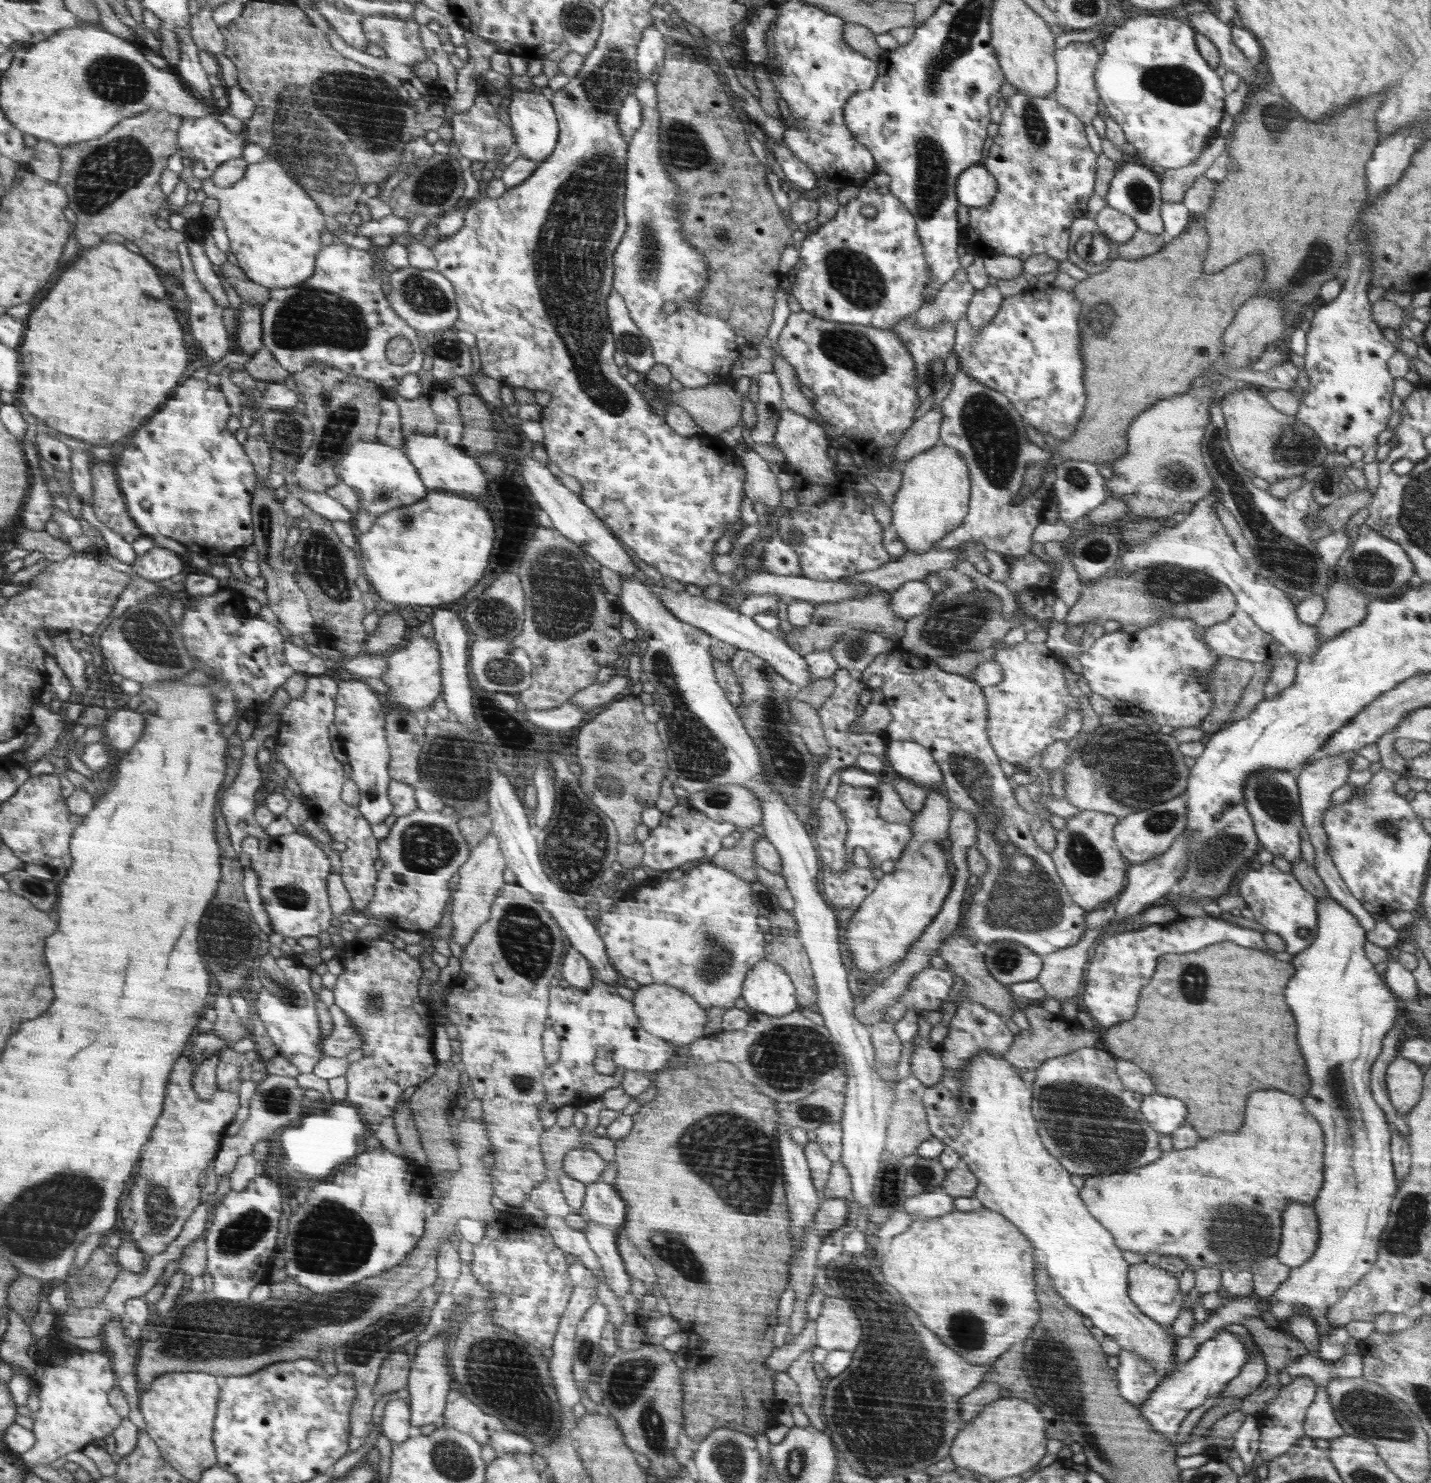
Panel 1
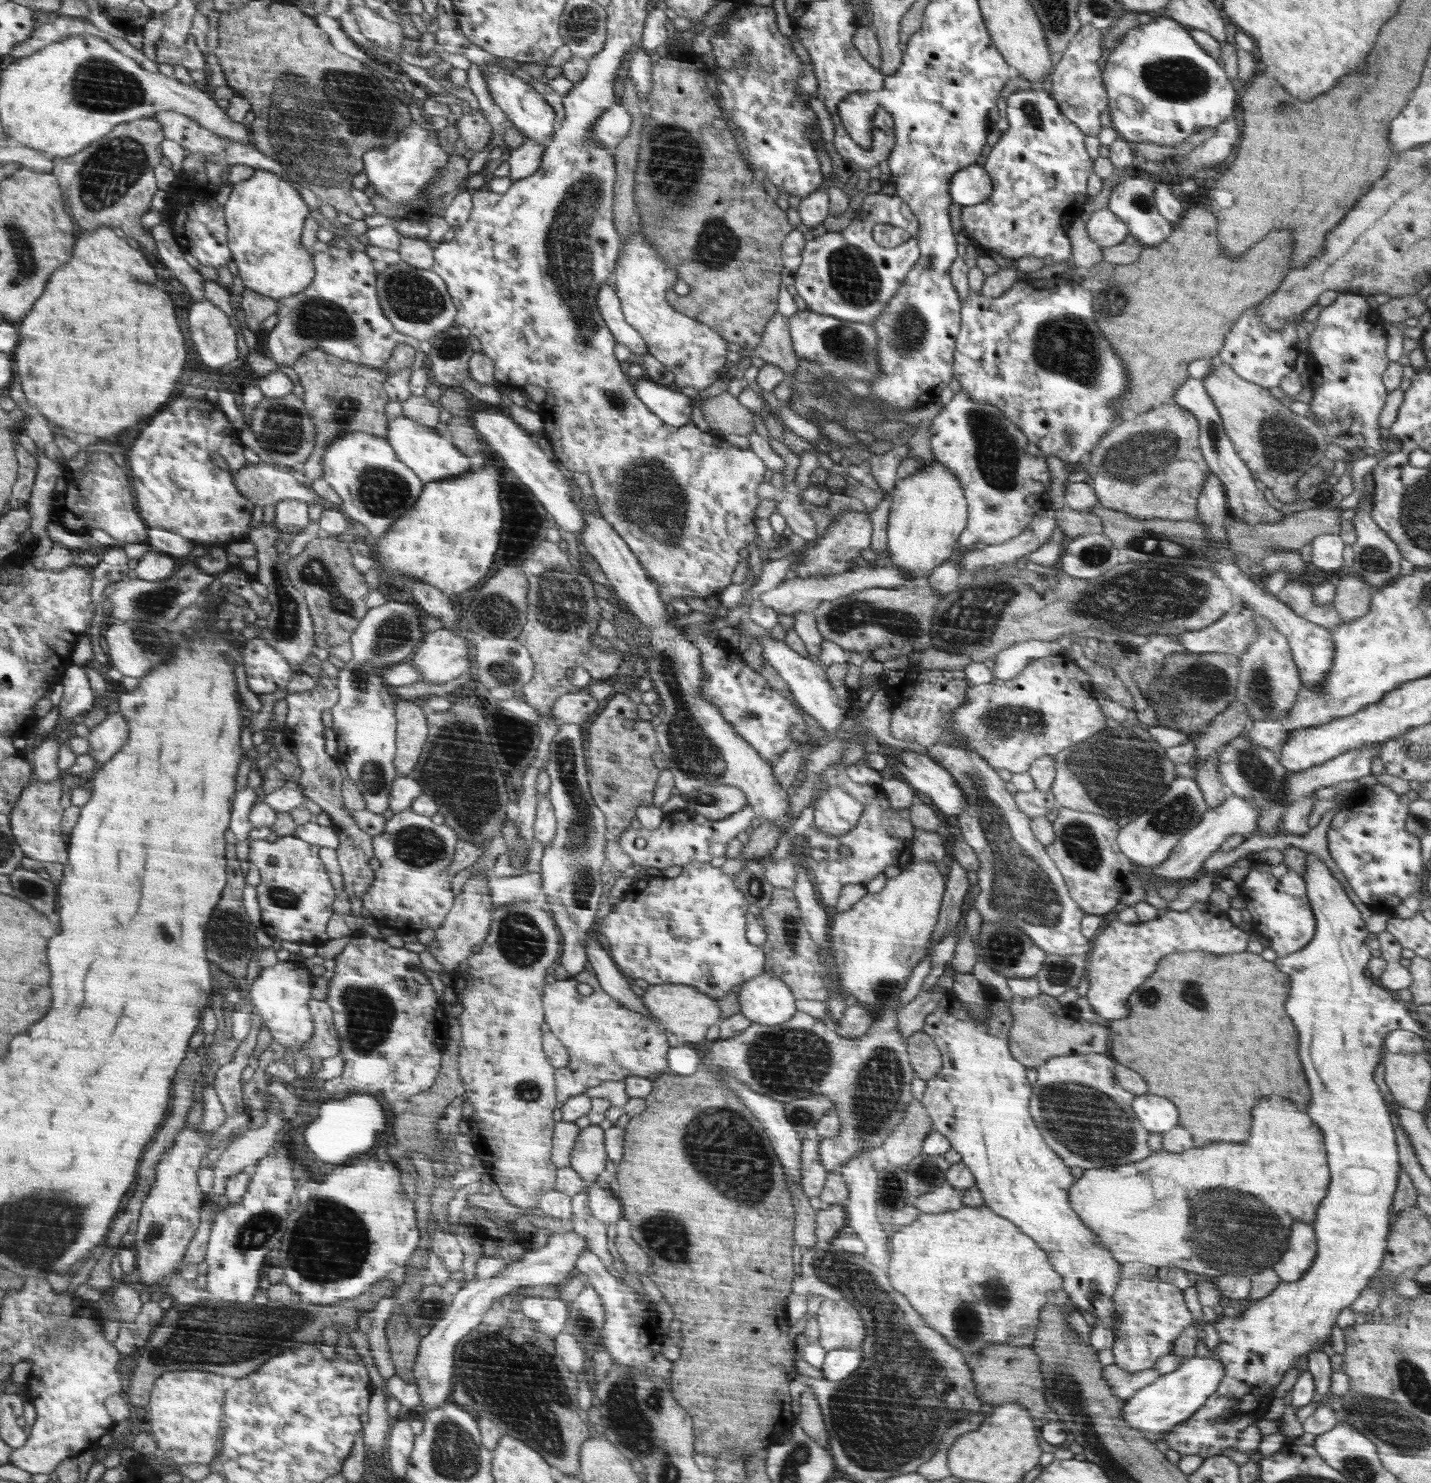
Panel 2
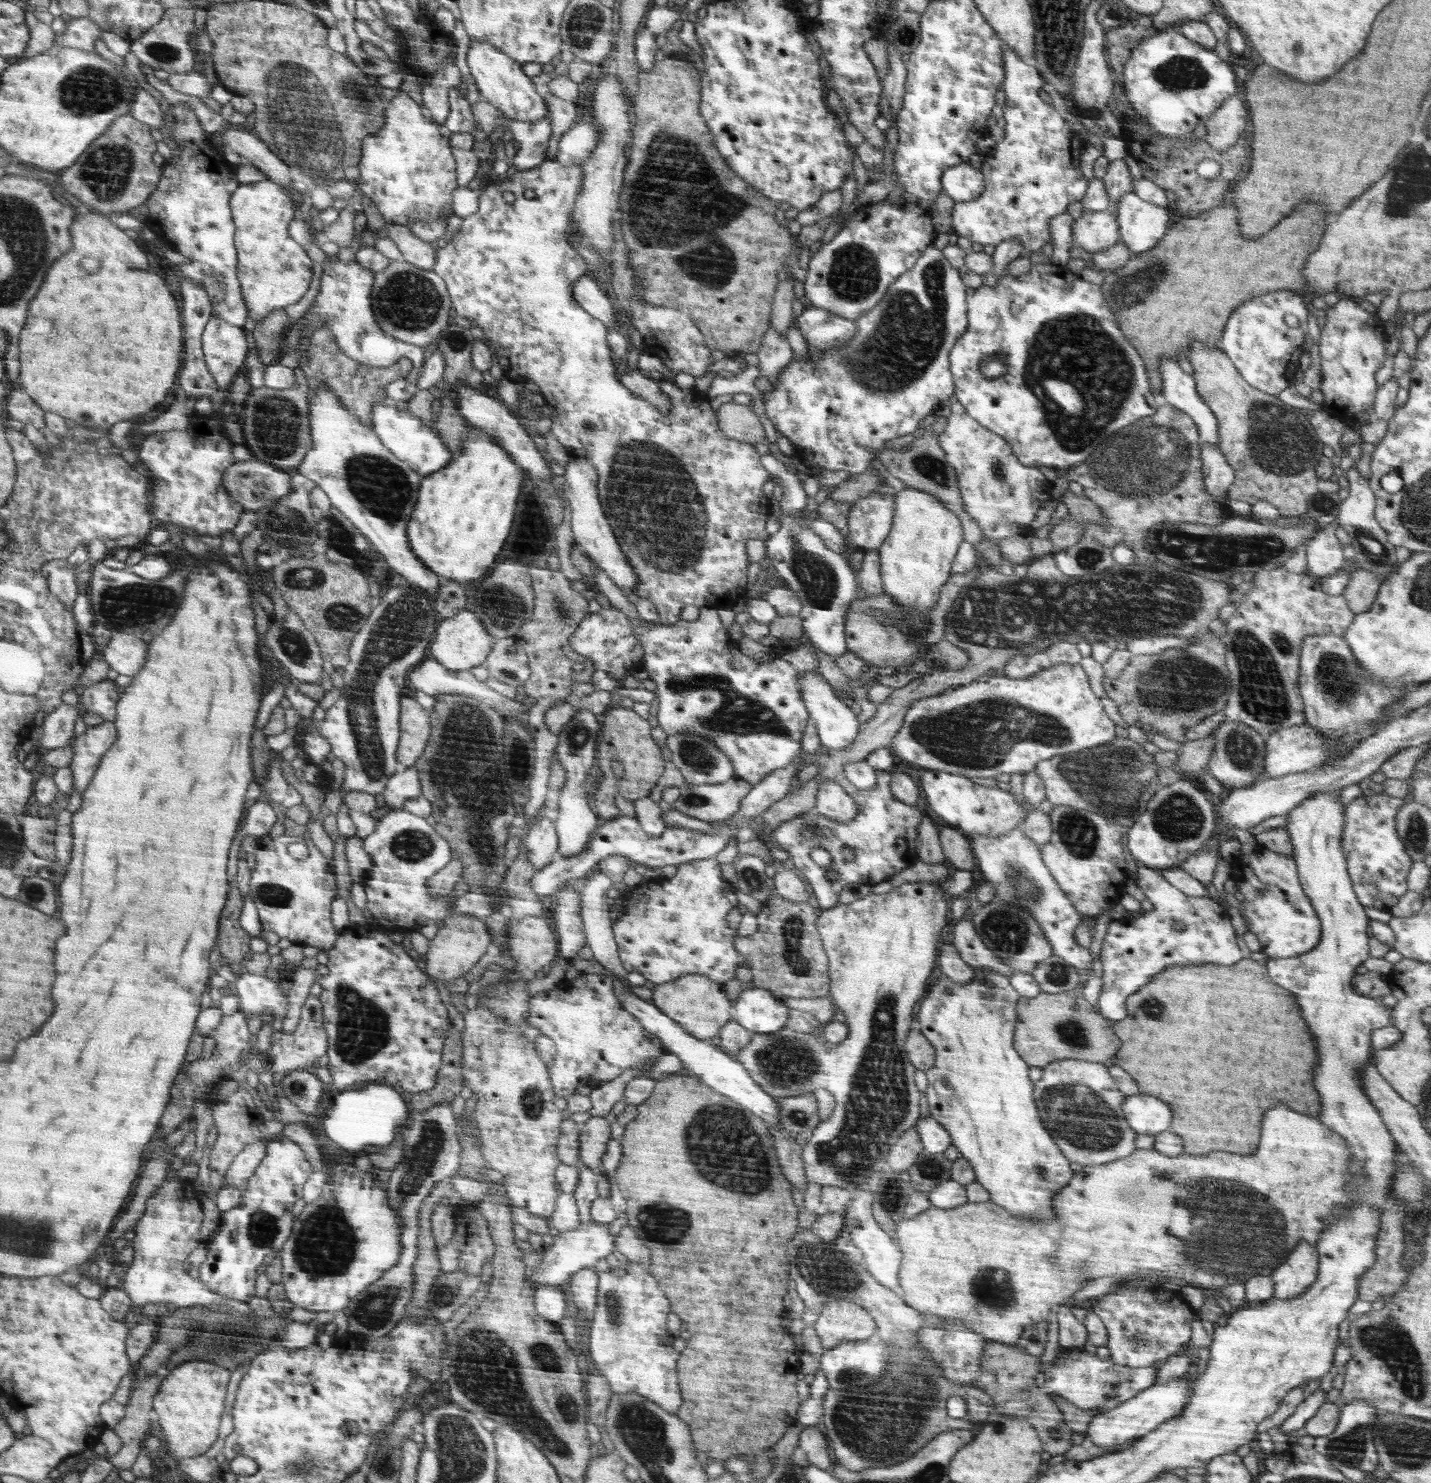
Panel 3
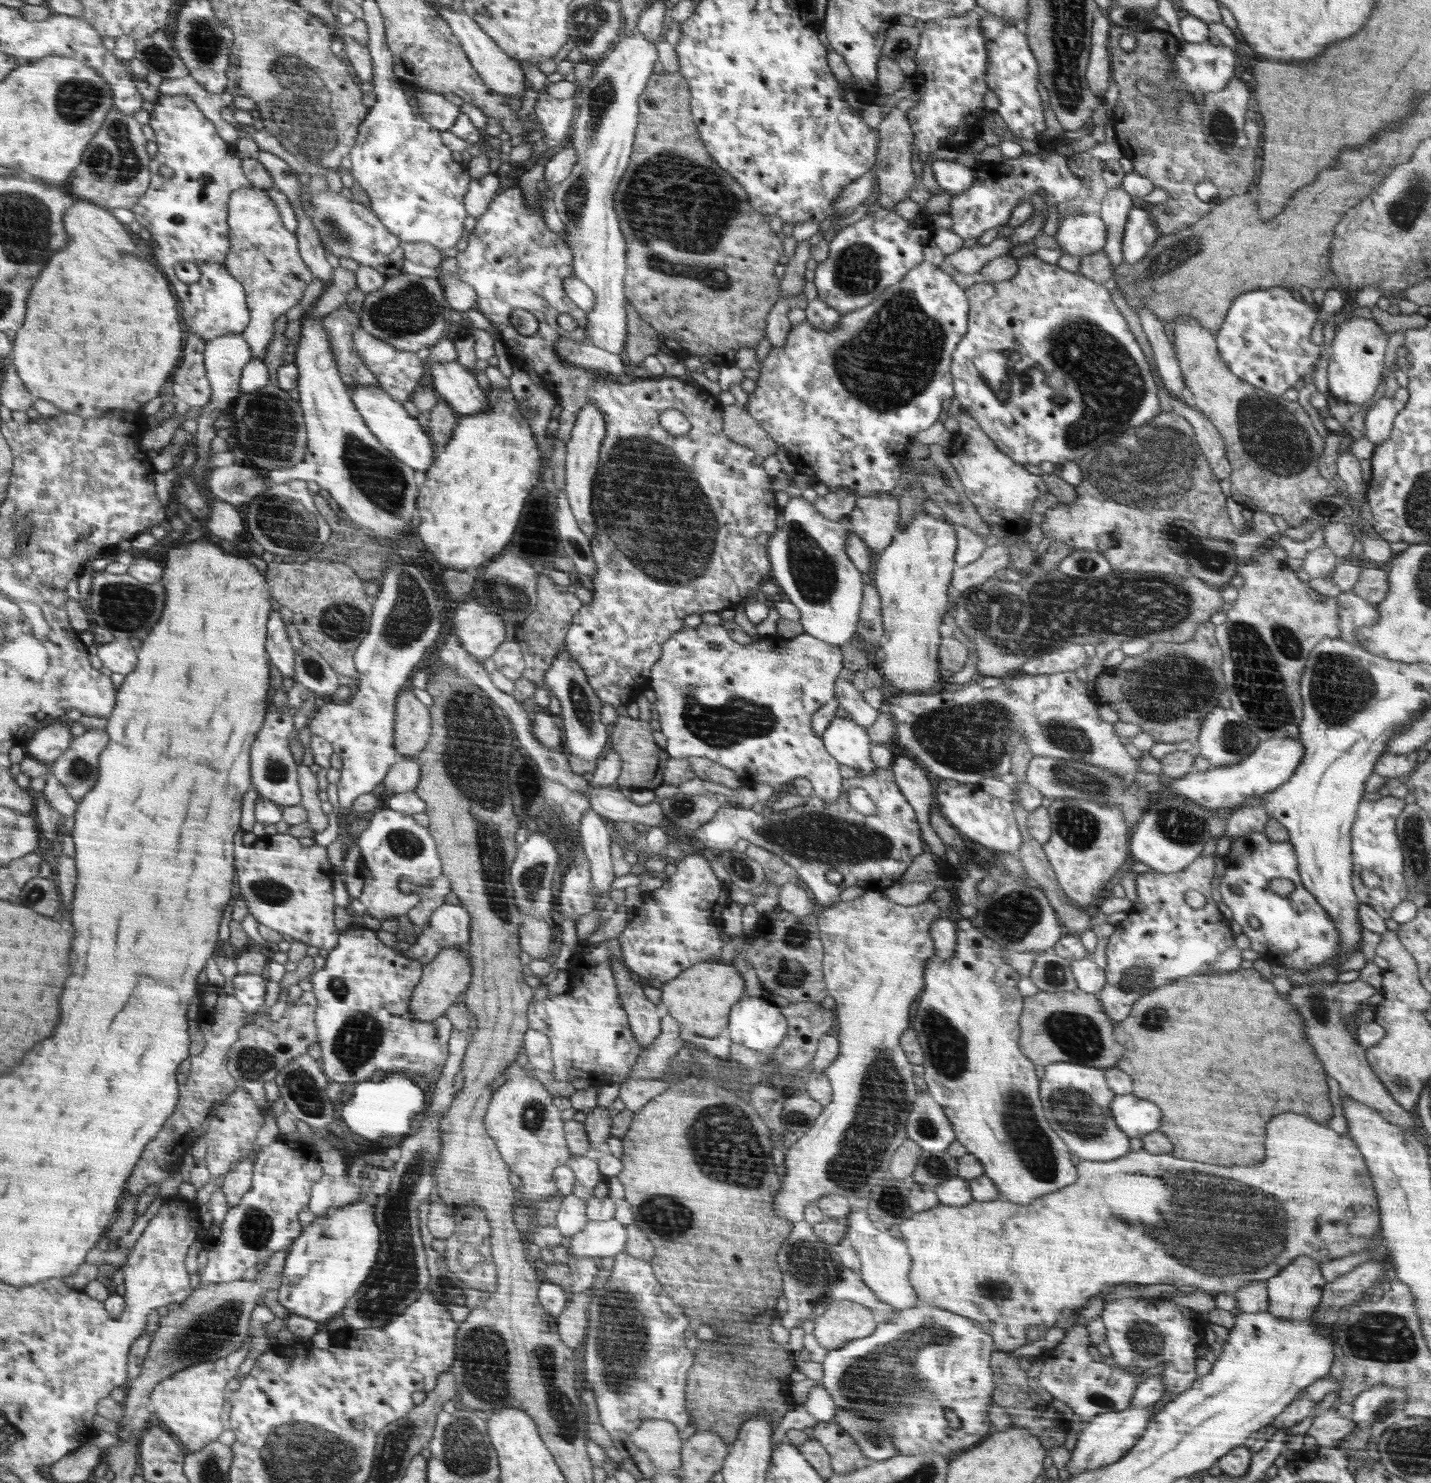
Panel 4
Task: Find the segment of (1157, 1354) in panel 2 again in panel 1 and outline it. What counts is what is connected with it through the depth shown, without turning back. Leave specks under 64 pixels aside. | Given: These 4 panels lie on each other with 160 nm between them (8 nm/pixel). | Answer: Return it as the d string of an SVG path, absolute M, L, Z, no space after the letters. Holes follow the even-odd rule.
M1146 1262L1130 1266L1130 1298L1140 1312L1167 1330L1171 1330L1180 1311L1188 1304L1176 1276ZM1121 1350L1117 1357L1120 1359L1120 1366L1116 1368L1120 1392L1126 1400L1139 1408L1146 1399L1149 1399L1151 1392L1159 1386L1165 1374L1152 1368L1148 1360L1132 1352Z

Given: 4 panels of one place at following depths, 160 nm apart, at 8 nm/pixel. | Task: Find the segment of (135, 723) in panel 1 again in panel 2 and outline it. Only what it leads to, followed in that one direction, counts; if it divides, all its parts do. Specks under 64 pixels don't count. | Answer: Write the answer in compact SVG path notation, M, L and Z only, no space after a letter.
M119 700L112 702L105 709L110 715L100 726L90 732L90 754L100 764L106 765L130 742L131 723L121 713Z

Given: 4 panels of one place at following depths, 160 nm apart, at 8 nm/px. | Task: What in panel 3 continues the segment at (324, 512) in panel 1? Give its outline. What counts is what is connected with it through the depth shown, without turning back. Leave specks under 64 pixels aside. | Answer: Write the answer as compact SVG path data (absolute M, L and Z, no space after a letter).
M251 458L231 464L224 480L228 494L239 501L246 511L255 511L291 491L291 474L289 470Z

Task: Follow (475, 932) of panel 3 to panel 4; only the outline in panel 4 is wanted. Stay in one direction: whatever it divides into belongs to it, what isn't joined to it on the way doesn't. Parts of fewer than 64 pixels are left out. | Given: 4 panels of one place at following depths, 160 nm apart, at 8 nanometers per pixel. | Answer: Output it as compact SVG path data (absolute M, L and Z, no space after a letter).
M449 946L441 951L432 962L424 967L423 980L415 987L414 994L410 1002L411 1015L418 1018L422 1023L430 1023L444 1016L444 1012L456 1004L458 996L465 992L470 982L470 963L466 958L466 949L459 946Z

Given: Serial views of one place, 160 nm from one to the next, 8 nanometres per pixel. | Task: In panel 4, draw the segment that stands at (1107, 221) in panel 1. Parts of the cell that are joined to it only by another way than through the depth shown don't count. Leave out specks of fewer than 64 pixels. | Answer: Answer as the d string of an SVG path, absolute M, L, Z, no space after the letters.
M1098 213L1071 214L1059 222L1055 239L1062 252L1082 258L1103 250L1107 225Z

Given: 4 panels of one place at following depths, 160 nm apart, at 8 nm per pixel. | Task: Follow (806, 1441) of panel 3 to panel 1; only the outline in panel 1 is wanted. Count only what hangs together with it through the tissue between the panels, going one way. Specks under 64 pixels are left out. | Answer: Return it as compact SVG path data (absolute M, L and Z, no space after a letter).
M816 1344L812 1348L807 1348L785 1372L797 1384L800 1406L804 1414L808 1416L810 1424L814 1428L824 1431L826 1425L820 1414L821 1403L823 1402L823 1396L820 1393L822 1383L813 1372L815 1361L812 1359L812 1352L815 1348Z

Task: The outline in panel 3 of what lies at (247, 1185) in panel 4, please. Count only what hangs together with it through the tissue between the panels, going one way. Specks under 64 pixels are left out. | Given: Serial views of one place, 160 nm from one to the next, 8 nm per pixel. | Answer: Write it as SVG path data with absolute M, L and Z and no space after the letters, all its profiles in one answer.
M263 1138L259 1142L249 1144L228 1167L226 1182L228 1185L241 1188L255 1174L259 1164L267 1155L267 1144L272 1138Z

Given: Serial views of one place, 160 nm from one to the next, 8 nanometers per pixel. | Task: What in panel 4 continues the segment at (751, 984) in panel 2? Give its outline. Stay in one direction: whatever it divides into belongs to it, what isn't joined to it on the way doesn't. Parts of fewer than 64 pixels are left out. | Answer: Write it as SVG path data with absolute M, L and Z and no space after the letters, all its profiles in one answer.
M760 997L740 999L738 1004L732 1007L730 1023L730 1040L736 1044L744 1044L752 1050L769 1052L783 1042L787 1034L787 1017L782 1013L782 1008Z

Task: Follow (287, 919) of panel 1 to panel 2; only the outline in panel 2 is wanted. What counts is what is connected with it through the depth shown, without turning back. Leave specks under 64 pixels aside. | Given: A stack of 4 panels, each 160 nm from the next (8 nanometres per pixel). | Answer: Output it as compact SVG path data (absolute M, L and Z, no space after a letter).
M296 835L278 837L274 842L257 839L248 845L248 864L260 875L256 894L263 931L282 941L307 943L316 947L332 940L326 928L336 914L336 900L340 900L340 892L334 890L328 870L320 860L321 846L310 844Z

